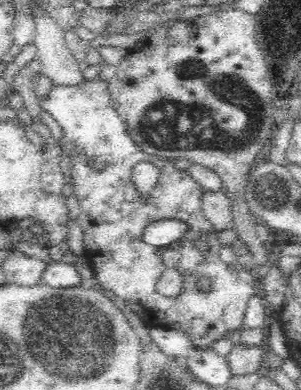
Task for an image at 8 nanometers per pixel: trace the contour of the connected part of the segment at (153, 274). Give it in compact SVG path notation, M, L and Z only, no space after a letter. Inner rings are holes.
M98 76L96 79L93 80L81 80L79 84L75 84L73 86L67 85L58 85L53 86L50 90L50 94L47 98L41 101L42 110L47 111L51 116L58 122L59 126L62 128L62 137L63 137L63 144L65 146L69 146L69 150L67 150L70 154L73 155L73 158L77 158L77 155L80 154L82 157L85 157L85 162L89 165L89 168L85 170L85 168L70 168L71 171L71 182L73 183L73 192L72 194L76 196L78 199L77 202L79 203L79 209L81 214L79 214L77 220L77 224L81 226L83 229L84 240L83 240L83 247L86 250L85 256L87 258L87 265L89 265L92 270L94 271L97 279L100 283L106 287L111 292L115 293L115 296L119 296L119 298L123 298L125 300L126 305L139 316L139 318L146 324L147 327L149 326L156 326L165 328L165 330L179 330L181 334L185 334L185 336L189 336L189 340L193 343L193 349L197 351L205 351L209 352L212 349L213 344L217 342L217 340L221 340L221 338L228 338L229 332L242 332L244 330L245 321L244 316L247 310L247 305L249 299L258 293L259 283L253 279L253 276L250 274L249 270L241 269L236 263L234 264L225 264L223 260L219 257L220 250L222 248L219 238L217 238L217 229L213 227L209 218L205 217L205 190L202 188L200 184L197 184L196 180L193 180L193 177L190 175L188 169L186 170L179 170L177 166L175 166L175 160L164 159L155 155L147 154L143 152L136 144L135 141L129 136L128 133L128 124L125 119L123 113L113 108L112 100L110 97L110 92L108 89L109 83L104 76ZM149 161L153 164L156 164L159 167L161 172L160 180L156 184L155 188L151 190L149 196L147 198L143 198L142 194L138 192L138 190L132 185L132 168L139 162ZM179 218L185 220L189 224L189 232L185 234L179 242L175 242L175 244L171 244L171 246L165 246L164 248L157 249L156 247L149 246L143 243L142 235L145 231L145 228L152 224L152 222L159 221L162 219L173 219ZM167 269L175 270L182 279L182 286L181 292L179 294L175 294L175 296L163 296L157 292L157 282L159 278L163 275L163 272ZM201 274L209 274L209 278L213 281L213 286L211 286L211 290L209 290L209 294L199 294L197 292L197 288L195 288L197 280L200 278Z

